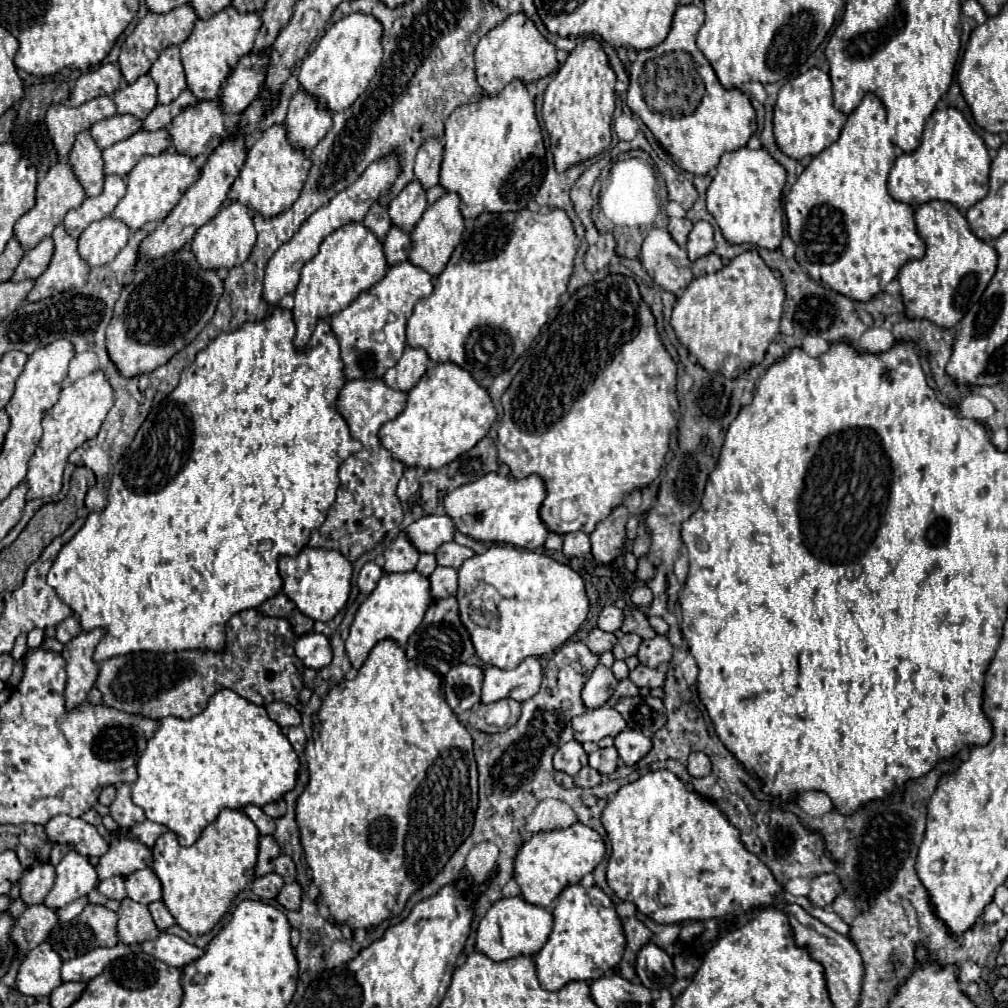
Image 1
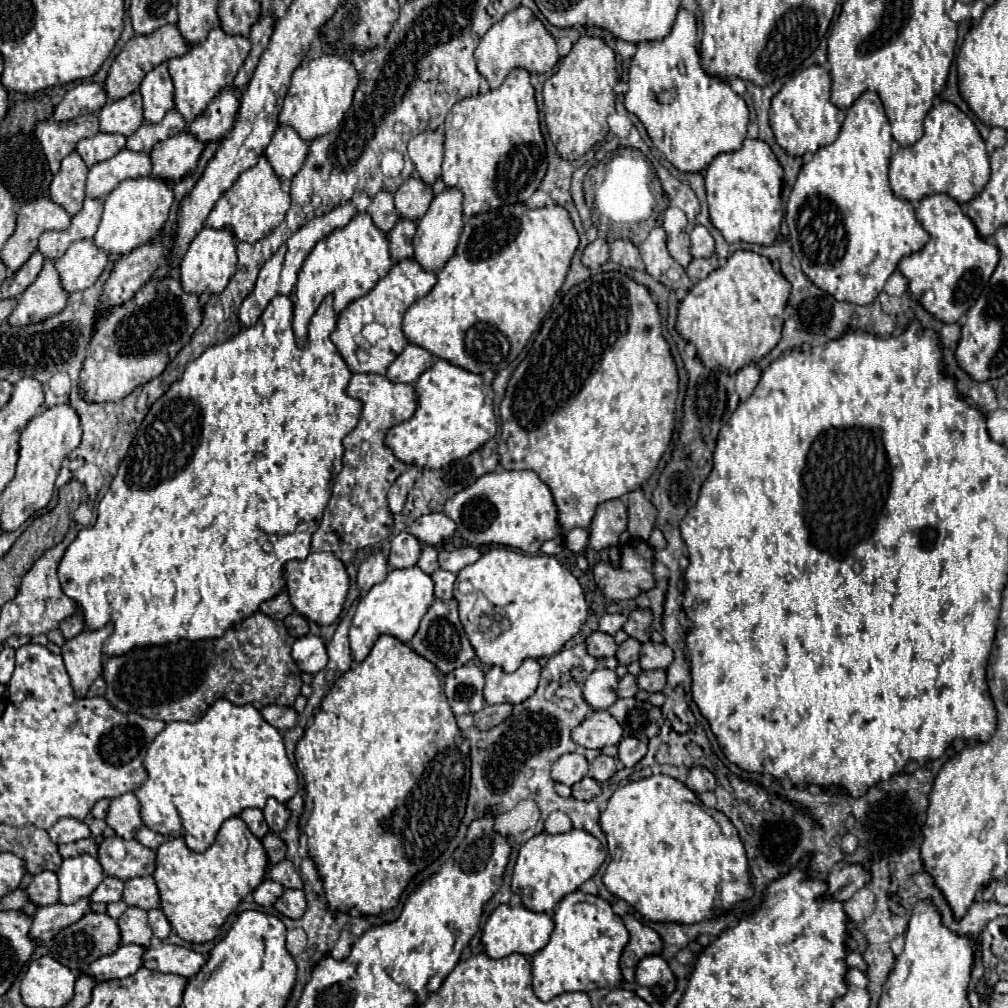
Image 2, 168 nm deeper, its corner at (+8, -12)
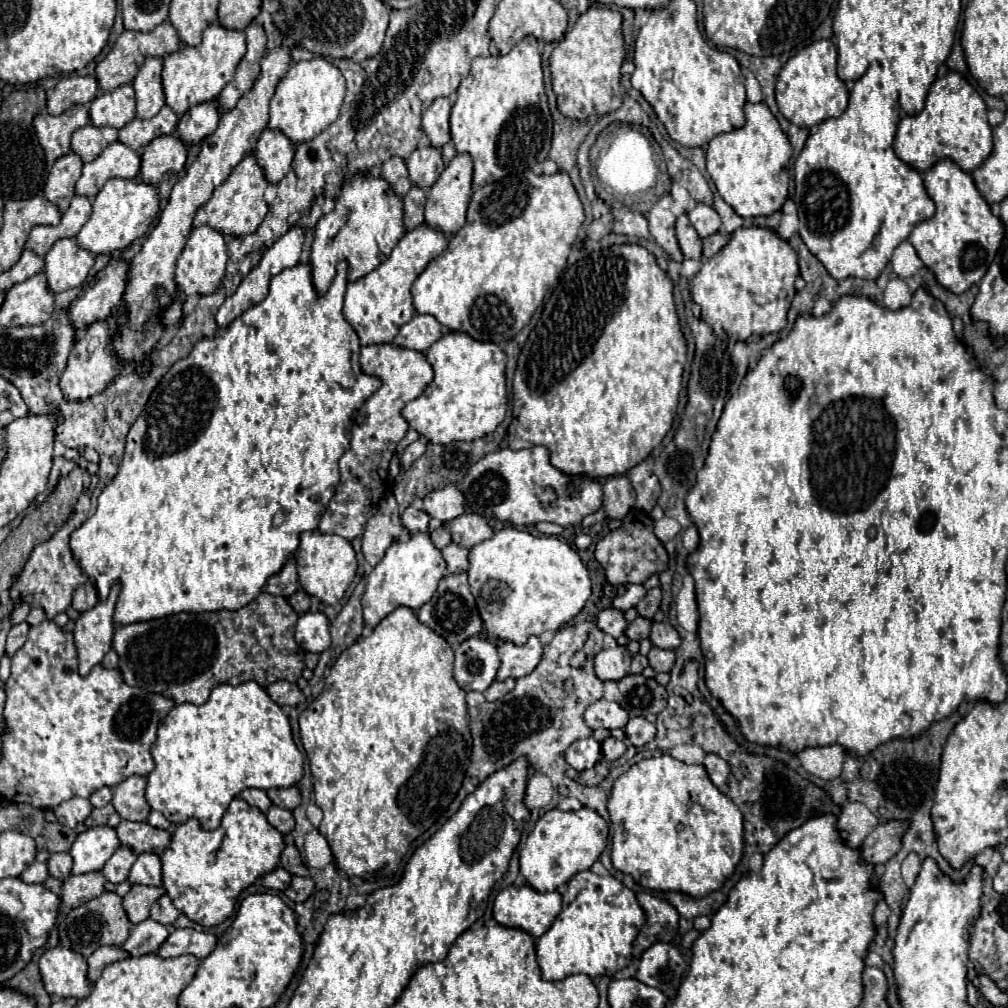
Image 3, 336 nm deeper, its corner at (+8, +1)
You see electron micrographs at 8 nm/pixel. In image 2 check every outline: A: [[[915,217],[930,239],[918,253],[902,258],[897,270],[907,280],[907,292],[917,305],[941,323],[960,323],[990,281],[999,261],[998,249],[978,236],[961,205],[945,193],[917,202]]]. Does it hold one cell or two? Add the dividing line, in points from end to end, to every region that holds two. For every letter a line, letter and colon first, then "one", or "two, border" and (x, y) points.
A: one

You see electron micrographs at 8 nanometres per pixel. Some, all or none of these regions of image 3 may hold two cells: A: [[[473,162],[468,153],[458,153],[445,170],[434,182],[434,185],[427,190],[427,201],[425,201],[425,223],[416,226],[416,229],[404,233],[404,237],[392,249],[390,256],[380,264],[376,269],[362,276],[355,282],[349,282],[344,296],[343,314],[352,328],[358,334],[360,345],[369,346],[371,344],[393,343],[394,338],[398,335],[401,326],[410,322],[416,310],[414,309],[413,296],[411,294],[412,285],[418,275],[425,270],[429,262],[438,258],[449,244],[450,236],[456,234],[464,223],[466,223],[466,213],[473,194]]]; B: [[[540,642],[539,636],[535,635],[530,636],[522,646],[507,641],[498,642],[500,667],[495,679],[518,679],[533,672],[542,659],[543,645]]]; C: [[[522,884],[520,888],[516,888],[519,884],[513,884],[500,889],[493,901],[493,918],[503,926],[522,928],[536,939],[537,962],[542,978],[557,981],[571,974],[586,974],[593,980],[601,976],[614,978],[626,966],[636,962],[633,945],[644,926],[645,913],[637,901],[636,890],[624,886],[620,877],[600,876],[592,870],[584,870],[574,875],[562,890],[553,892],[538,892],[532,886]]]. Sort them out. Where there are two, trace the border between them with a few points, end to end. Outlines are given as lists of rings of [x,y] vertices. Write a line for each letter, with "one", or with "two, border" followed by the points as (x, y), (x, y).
A: two, border (424, 223), (441, 229), (449, 236)
B: one
C: two, border (562, 890), (560, 911), (547, 930), (536, 940)

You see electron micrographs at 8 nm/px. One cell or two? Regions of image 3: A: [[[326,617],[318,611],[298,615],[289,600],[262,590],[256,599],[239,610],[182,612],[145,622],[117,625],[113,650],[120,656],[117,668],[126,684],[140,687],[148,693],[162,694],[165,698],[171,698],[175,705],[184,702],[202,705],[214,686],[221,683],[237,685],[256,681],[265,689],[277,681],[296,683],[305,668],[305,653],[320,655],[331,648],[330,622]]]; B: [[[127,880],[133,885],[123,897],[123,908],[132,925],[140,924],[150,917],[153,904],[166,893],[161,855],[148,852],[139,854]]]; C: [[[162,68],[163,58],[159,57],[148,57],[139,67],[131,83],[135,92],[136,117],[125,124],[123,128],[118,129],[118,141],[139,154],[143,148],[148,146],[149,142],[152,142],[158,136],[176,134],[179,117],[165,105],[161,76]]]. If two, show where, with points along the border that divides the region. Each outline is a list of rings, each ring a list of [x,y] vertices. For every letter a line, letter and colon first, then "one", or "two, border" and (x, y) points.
A: two, border (299, 615), (294, 625), (294, 639), (305, 652)
B: two, border (133, 885), (135, 883), (142, 883), (162, 887)
C: two, border (165, 105), (149, 118), (135, 117)

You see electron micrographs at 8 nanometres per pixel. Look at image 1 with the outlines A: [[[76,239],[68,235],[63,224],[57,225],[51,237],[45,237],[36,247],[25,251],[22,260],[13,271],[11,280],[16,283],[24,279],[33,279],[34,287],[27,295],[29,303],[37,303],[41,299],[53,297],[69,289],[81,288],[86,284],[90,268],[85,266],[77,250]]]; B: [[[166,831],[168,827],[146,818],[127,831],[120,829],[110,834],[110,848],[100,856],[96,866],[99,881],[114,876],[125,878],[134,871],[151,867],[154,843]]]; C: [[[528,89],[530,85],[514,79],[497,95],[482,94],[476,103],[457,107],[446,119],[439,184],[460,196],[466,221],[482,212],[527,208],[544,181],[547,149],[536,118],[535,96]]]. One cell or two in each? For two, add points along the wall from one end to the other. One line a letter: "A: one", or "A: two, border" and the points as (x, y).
A: two, border (51, 237), (53, 243), (51, 259), (47, 267), (35, 280)
B: two, border (126, 831), (130, 836), (137, 838), (152, 848)
C: one

